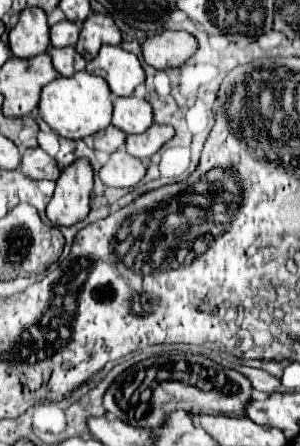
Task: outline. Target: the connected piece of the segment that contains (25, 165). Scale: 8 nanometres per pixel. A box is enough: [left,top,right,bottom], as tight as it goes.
[20,148,60,180]

